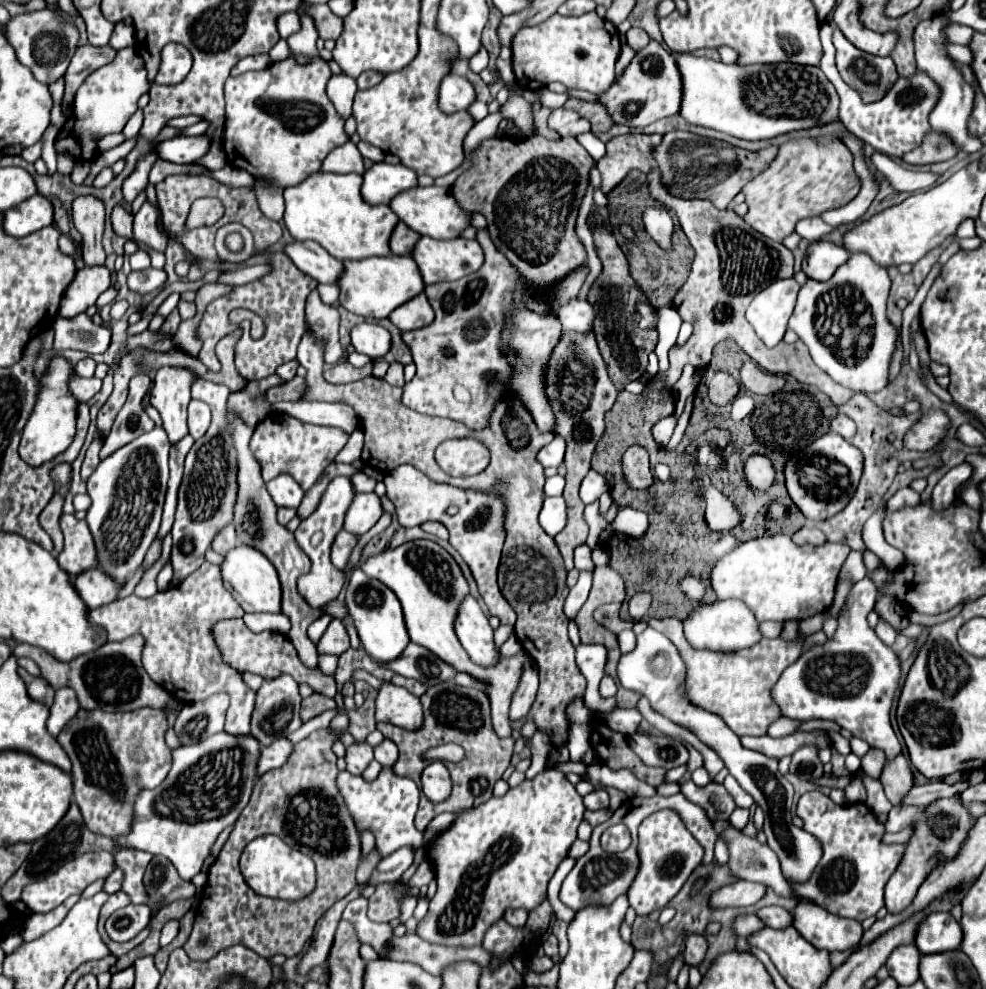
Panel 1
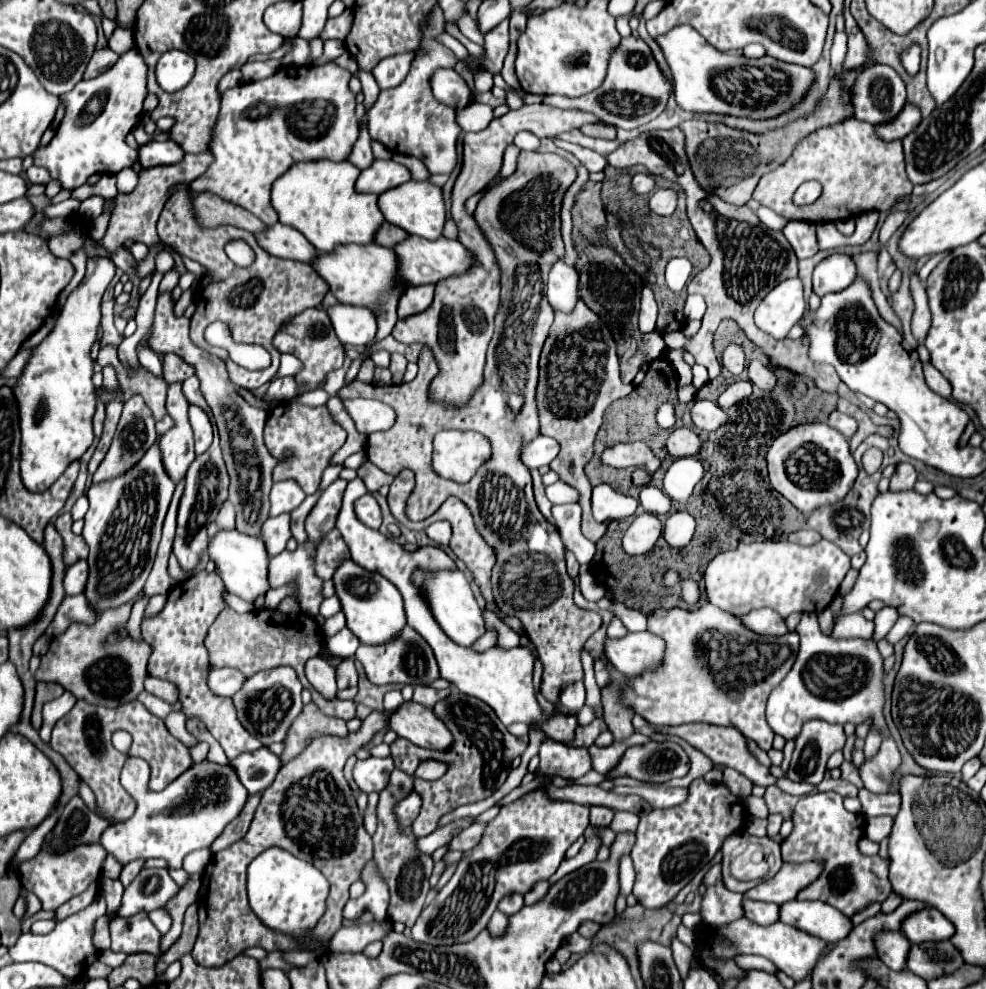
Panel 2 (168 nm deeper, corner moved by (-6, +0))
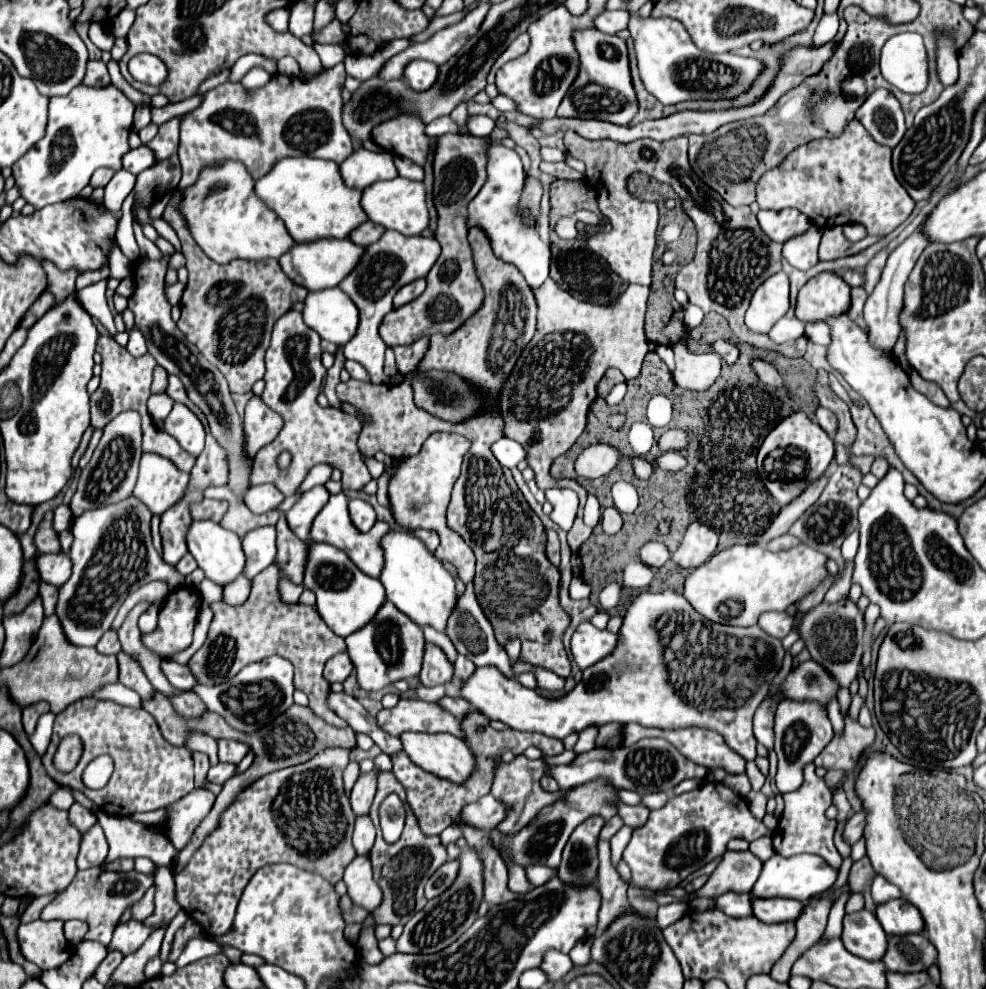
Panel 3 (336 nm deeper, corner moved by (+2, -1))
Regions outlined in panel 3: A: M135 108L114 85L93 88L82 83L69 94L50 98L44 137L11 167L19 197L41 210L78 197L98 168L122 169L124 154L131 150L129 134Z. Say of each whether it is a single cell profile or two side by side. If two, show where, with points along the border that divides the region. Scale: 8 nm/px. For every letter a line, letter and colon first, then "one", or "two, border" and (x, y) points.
A: one

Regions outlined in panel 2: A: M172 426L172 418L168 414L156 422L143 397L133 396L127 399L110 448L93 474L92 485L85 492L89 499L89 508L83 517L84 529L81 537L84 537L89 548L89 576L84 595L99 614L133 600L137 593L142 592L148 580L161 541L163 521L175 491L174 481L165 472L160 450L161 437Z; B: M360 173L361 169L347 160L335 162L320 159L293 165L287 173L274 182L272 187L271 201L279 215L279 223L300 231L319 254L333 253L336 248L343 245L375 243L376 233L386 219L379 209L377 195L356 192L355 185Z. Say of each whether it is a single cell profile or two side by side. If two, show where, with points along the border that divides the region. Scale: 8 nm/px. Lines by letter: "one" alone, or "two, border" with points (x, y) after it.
A: two, border (157, 422), (156, 436), (153, 443), (134, 464), (109, 479), (93, 482)
B: one

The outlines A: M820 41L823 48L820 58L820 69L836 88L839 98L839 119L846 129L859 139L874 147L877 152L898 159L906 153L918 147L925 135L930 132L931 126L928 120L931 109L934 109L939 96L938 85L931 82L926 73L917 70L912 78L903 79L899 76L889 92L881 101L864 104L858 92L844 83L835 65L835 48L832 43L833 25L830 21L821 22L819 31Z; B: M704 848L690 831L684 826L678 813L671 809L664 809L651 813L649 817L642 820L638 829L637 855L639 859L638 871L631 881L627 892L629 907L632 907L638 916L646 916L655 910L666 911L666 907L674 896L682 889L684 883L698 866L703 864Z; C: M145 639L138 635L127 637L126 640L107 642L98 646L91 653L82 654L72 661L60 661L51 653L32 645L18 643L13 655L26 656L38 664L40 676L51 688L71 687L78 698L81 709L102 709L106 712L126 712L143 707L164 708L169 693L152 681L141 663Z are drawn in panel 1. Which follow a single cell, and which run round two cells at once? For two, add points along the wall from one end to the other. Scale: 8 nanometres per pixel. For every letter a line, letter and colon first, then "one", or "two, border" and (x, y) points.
A: one
B: one
C: one

